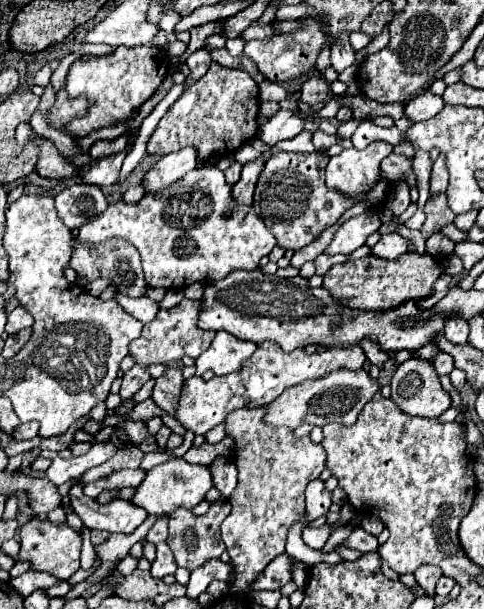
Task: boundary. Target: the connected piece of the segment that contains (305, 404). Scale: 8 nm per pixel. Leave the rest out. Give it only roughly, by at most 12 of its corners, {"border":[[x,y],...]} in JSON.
{"border":[[367,370],[291,386],[265,422],[351,426],[379,392]]}

